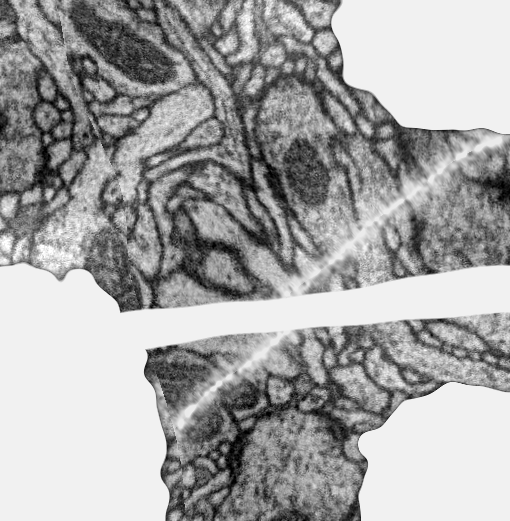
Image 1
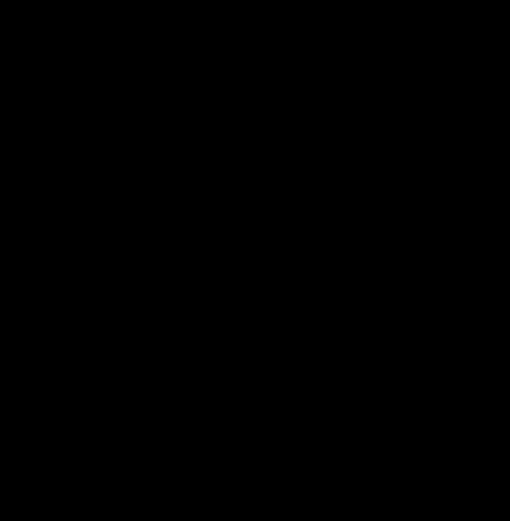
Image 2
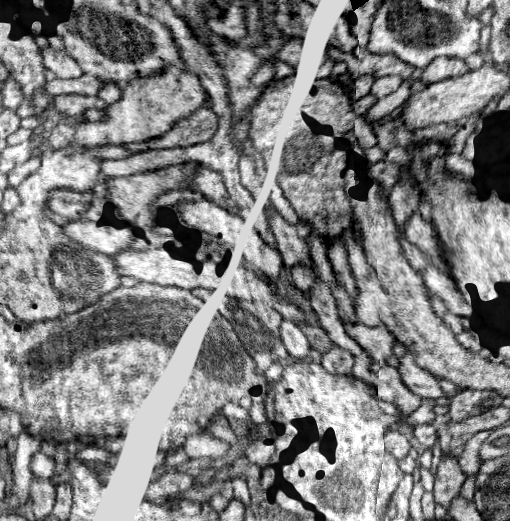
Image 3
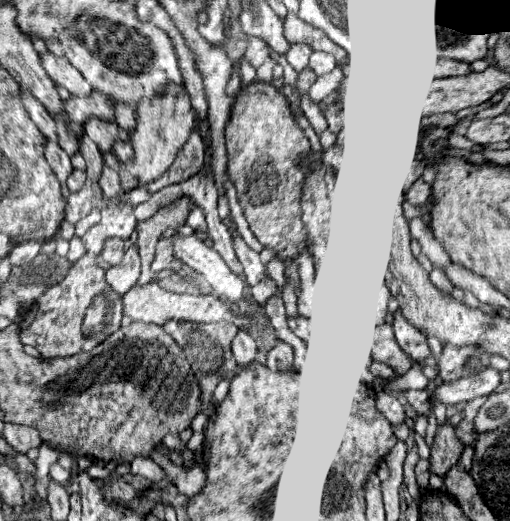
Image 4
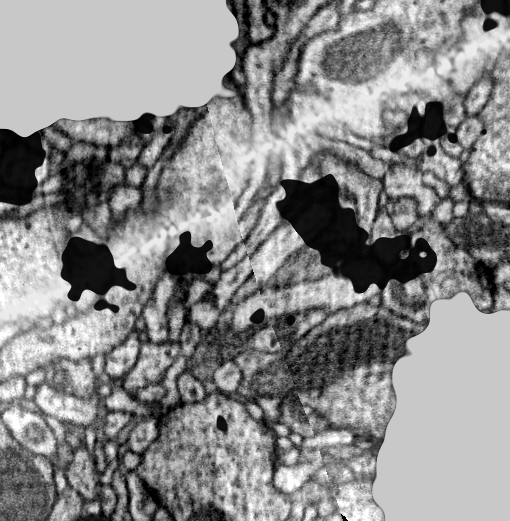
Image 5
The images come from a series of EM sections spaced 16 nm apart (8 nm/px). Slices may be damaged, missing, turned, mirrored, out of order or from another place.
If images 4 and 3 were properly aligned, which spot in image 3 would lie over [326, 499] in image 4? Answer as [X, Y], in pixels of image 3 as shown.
[340, 498]

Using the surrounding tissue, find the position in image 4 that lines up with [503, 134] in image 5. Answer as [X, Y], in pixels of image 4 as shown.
[27, 163]

